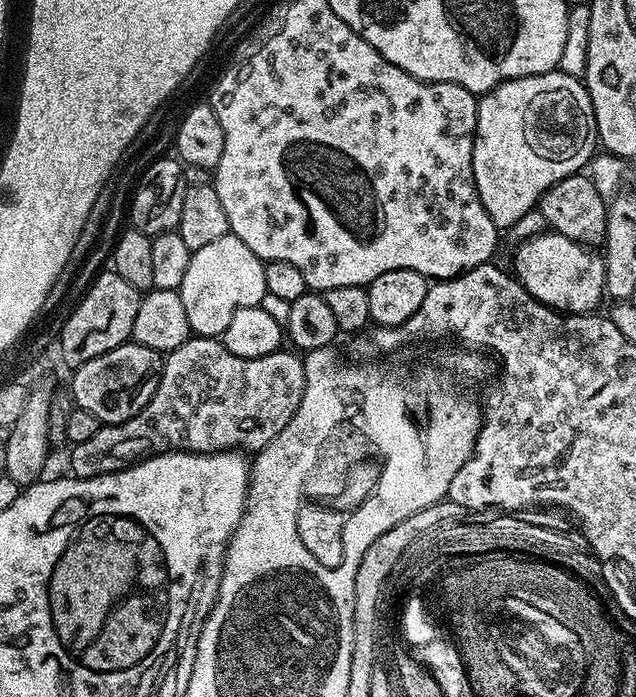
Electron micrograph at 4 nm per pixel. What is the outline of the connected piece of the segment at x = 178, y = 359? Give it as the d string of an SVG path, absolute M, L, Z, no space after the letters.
M190 338L182 346L178 346L174 351L167 353L164 361L164 372L160 376L160 381L154 390L154 394L150 398L150 402L146 402L146 406L142 410L138 410L138 414L134 414L134 418L130 418L121 424L103 425L92 437L86 438L86 442L78 442L77 444L71 445L71 475L82 480L88 480L91 476L105 476L107 472L118 472L122 466L131 465L133 462L147 457L149 453L153 451L152 444L168 444L164 446L172 450L183 450L193 454L220 454L225 450L237 449L234 447L238 444L246 444L248 447L252 448L251 450L265 448L265 446L280 433L282 426L286 426L286 422L290 422L294 410L298 410L298 402L302 402L303 393L304 361L295 351L281 350L278 352L271 352L260 358L238 358L238 354L230 354L230 350L226 350L226 346L219 339Z

